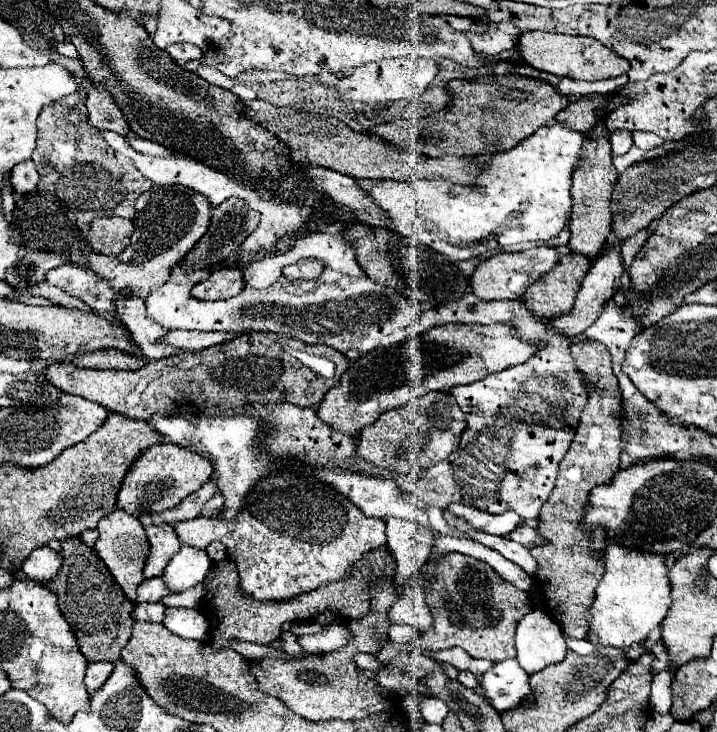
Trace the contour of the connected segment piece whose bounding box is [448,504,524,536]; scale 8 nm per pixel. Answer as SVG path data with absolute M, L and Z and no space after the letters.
M454 504L454 506L448 506L448 510L466 518L474 528L484 530L488 534L498 534L498 536L508 536L512 530L524 524L524 520L514 510L504 510L500 514L488 514L488 512L482 512L466 504Z

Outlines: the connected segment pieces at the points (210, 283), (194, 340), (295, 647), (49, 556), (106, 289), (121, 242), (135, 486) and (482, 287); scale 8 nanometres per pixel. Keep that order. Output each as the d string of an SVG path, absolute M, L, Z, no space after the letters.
M222 268L222 270L212 272L208 280L198 282L190 294L192 298L198 298L198 300L226 300L240 294L242 288L244 288L242 270Z
M172 330L166 334L166 342L170 342L172 346L178 346L182 350L204 350L208 346L232 340L234 334L232 332L198 332L198 330Z
M290 632L282 634L282 650L288 656L300 656L304 652L304 648L298 644L298 638L294 634L290 634Z
M42 546L36 550L36 554L30 554L28 560L24 560L22 570L28 574L30 580L46 582L46 580L54 578L60 564L62 564L62 556L56 550Z
M64 264L50 274L46 274L46 280L68 294L78 296L84 300L94 312L112 312L116 314L116 300L118 298L128 298L130 290L124 288L120 292L112 290L112 286L106 282L106 278L100 278L90 266L84 264Z
M96 218L88 230L88 244L96 254L120 254L128 244L134 226L126 218Z
M158 444L138 456L138 462L130 468L118 494L118 508L140 518L150 512L164 512L180 504L188 494L198 490L214 474L210 460L204 456L180 448L176 444Z
M538 246L530 248L526 252L516 252L516 254L496 254L488 260L482 260L476 268L476 272L470 278L470 288L480 300L518 300L526 288L542 278L548 270L552 270L558 262L558 252L556 248L550 246Z

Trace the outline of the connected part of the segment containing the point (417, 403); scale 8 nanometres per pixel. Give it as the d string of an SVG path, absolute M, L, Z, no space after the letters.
M448 390L430 392L412 398L408 404L380 414L380 418L366 426L358 438L358 456L376 464L380 470L408 474L412 470L426 470L446 460L460 442L466 428L466 416L450 396Z

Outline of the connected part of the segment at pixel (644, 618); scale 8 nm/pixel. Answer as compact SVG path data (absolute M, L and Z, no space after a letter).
M616 540L608 542L606 548L606 572L596 588L596 600L590 608L590 630L598 634L598 640L606 646L630 648L656 628L670 608L670 578L664 554L652 554L642 550L626 550Z

